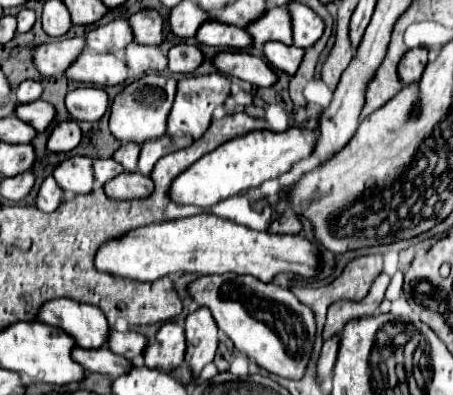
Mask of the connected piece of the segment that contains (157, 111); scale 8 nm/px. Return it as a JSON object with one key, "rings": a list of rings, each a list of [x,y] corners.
{"rings":[[[147,73],[139,81],[125,87],[111,105],[109,129],[121,143],[145,143],[165,135],[167,131],[167,115],[173,107],[177,81],[173,77],[165,77],[159,73]]]}

